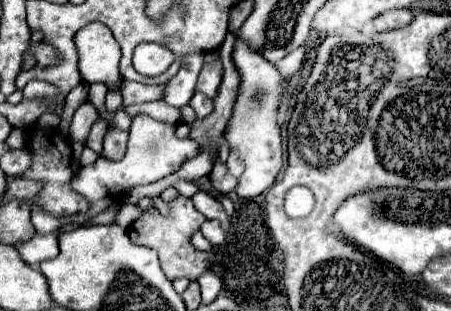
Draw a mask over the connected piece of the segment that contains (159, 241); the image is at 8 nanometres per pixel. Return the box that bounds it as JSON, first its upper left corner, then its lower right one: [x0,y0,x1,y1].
[129,195,215,281]

